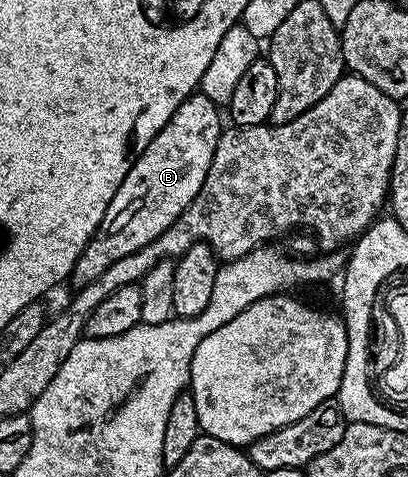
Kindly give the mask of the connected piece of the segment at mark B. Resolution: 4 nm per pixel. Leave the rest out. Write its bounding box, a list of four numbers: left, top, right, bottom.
[70,93,225,289]

